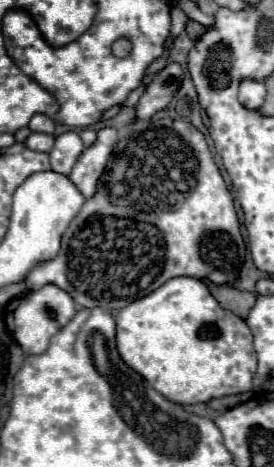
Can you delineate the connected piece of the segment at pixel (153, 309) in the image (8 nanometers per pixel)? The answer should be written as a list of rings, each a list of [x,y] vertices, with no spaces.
[[[171,278],[153,294],[139,298],[119,310],[117,322],[117,350],[127,366],[137,370],[151,386],[175,404],[199,404],[213,398],[241,394],[253,388],[257,370],[257,354],[253,350],[253,336],[243,318],[225,310],[197,278]]]

